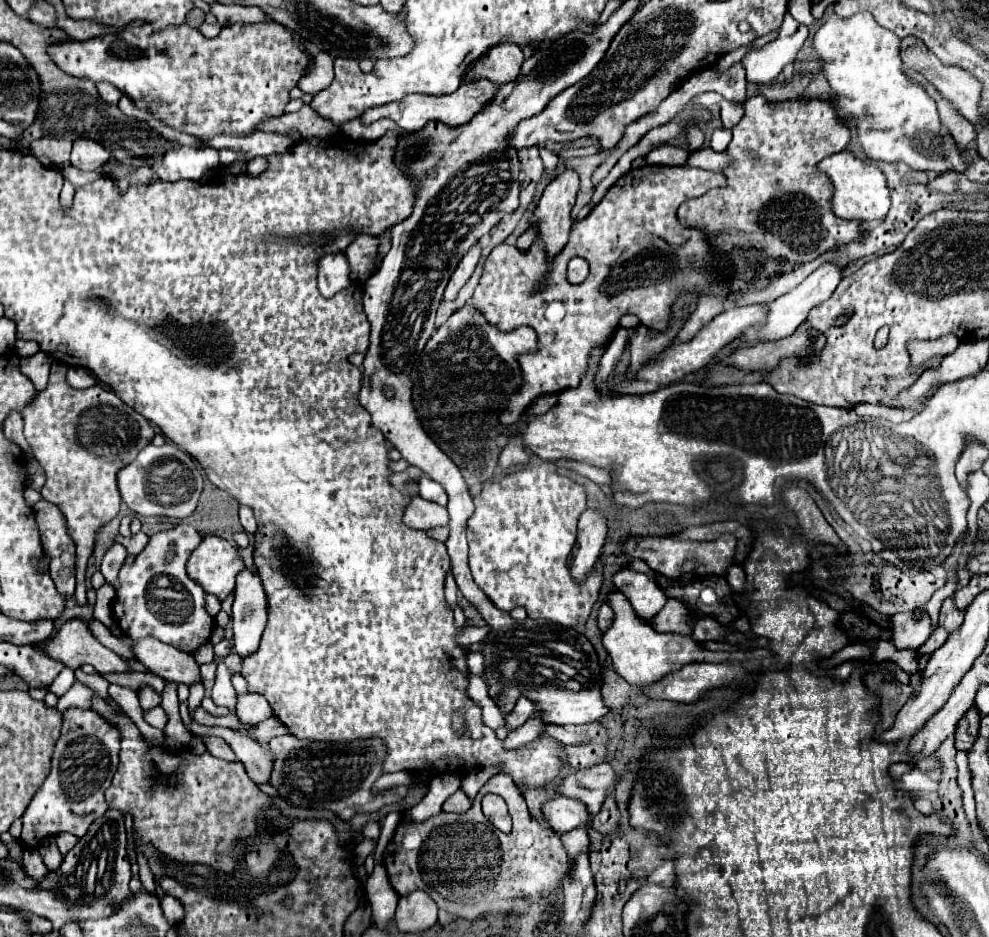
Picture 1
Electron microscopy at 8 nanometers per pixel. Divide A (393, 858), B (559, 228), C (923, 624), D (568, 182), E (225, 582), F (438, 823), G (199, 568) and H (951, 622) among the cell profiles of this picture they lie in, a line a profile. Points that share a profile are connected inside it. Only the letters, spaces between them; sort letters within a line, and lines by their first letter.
A F
B D
C
E G
H

